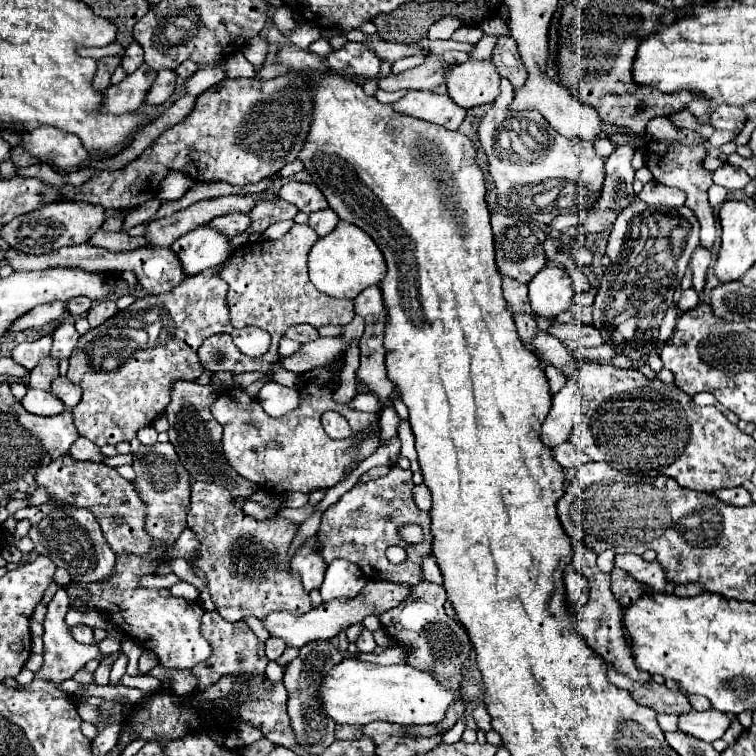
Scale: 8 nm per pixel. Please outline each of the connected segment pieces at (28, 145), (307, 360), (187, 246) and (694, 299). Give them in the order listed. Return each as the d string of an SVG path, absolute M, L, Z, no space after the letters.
M41 126L27 132L21 144L41 162L55 164L57 168L63 168L67 172L75 172L89 158L77 136L53 126Z
M341 336L317 338L313 342L303 344L299 352L295 352L287 358L279 358L279 366L283 370L303 374L315 366L321 366L321 364L327 364L335 358L341 358L341 354L345 354L345 350L347 350L347 344L343 342Z
M199 226L177 238L171 250L175 250L185 274L195 276L229 258L229 238L209 226Z
M689 288L681 294L681 298L677 302L677 308L679 308L679 312L685 312L685 310L693 310L693 306L697 306L697 304L699 304L699 296L697 296L695 290Z

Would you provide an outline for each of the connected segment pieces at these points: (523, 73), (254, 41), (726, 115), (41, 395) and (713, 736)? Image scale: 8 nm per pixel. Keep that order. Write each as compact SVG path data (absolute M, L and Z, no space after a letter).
M499 36L495 50L493 50L493 62L497 66L497 72L505 76L515 88L521 88L527 80L527 70L519 58L517 42L511 36Z
M253 36L253 38L241 48L241 52L245 54L245 58L247 58L251 64L261 66L261 64L265 62L265 58L267 58L267 48L269 48L269 44L267 44L267 40L265 40L263 36Z
M713 106L709 112L709 124L715 130L731 130L731 132L741 132L745 122L745 112L737 106Z
M33 388L27 390L21 404L27 412L37 414L37 416L55 416L55 414L61 414L65 410L63 402L57 400L57 396L53 396L51 392L33 390Z
M717 710L689 712L679 718L679 730L685 734L691 734L703 742L715 742L715 740L723 738L729 724L731 724L731 716L721 714Z

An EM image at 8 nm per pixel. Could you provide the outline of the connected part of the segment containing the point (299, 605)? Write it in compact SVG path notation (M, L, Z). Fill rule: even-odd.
M195 482L191 486L187 524L199 540L193 568L205 574L211 600L225 620L241 622L243 612L251 612L249 616L261 620L265 614L277 610L299 616L313 608L301 580L293 574L291 564L285 562L285 554L293 536L297 536L299 524L281 518L279 514L255 520L233 504L233 496L227 488L213 482Z

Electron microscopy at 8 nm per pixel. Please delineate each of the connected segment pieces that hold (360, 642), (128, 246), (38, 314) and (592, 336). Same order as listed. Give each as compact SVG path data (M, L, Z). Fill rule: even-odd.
M363 630L361 632L361 636L357 638L357 648L359 648L359 652L373 652L373 648L375 648L375 640L373 640L373 634L369 632L369 630Z
M97 230L91 240L91 246L99 246L99 248L107 248L111 252L129 252L129 250L137 250L137 248L145 248L145 238L133 238L129 234L123 232L105 232L105 230Z
M49 302L49 304L41 304L29 312L25 312L19 322L13 324L13 330L9 330L9 334L27 330L27 328L41 328L49 322L61 320L65 314L65 302Z
M551 324L545 332L553 334L555 338L561 338L561 342L565 342L565 346L569 346L569 350L577 350L577 348L595 348L605 344L605 340L601 338L601 334L591 326L591 324Z

